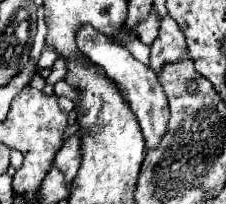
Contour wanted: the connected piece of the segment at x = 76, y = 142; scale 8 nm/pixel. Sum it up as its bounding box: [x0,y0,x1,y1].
[54,132,82,180]

